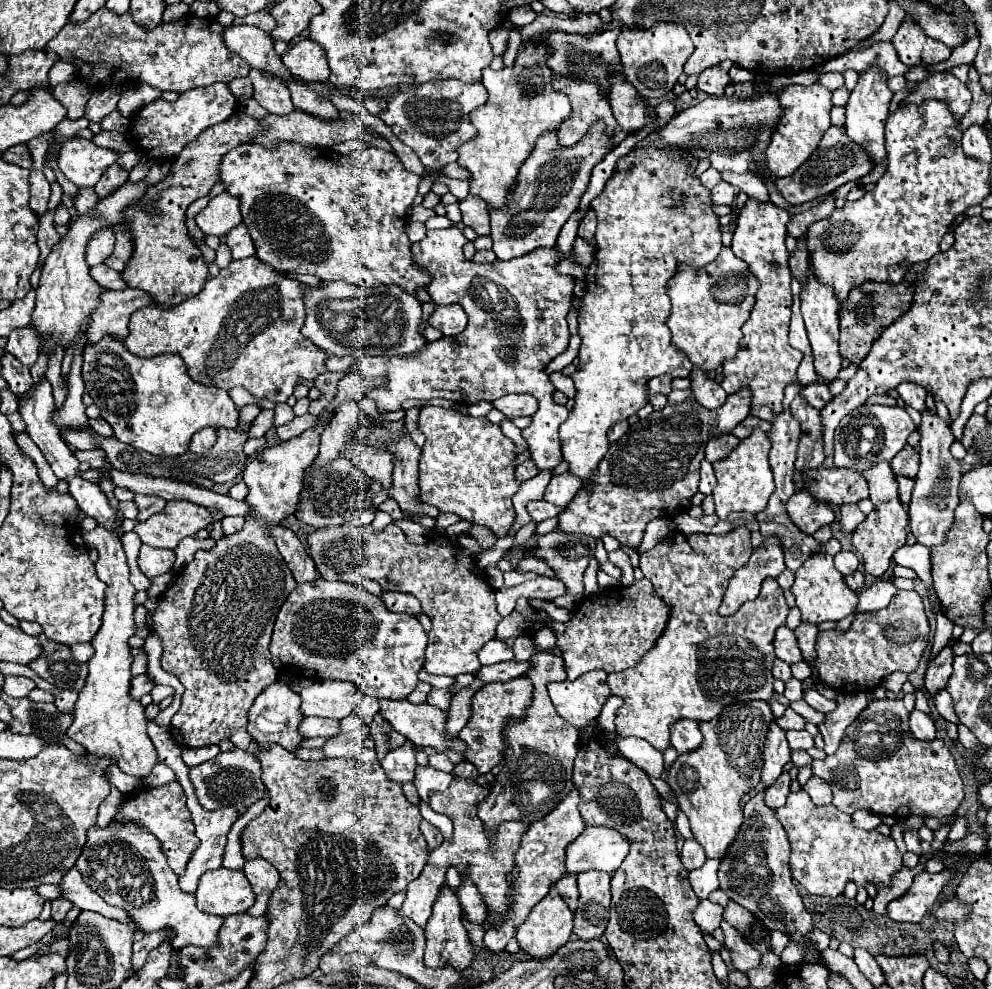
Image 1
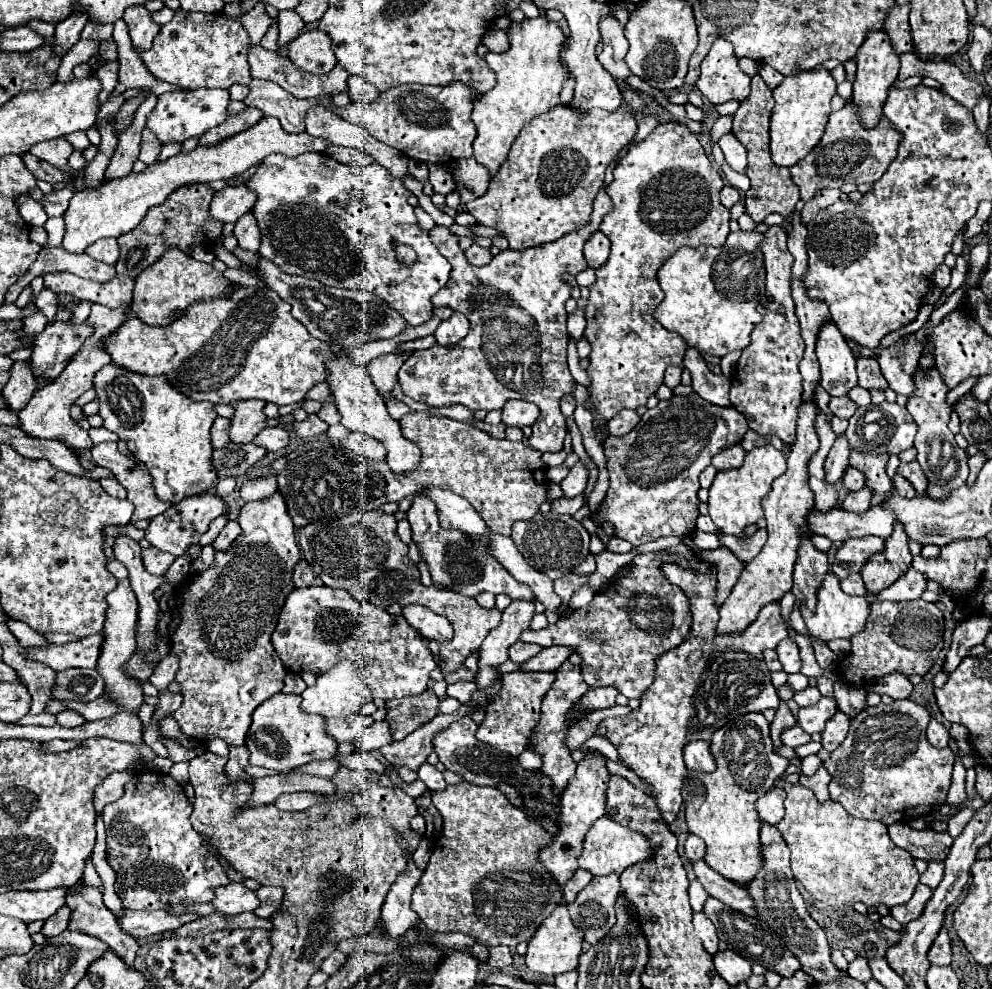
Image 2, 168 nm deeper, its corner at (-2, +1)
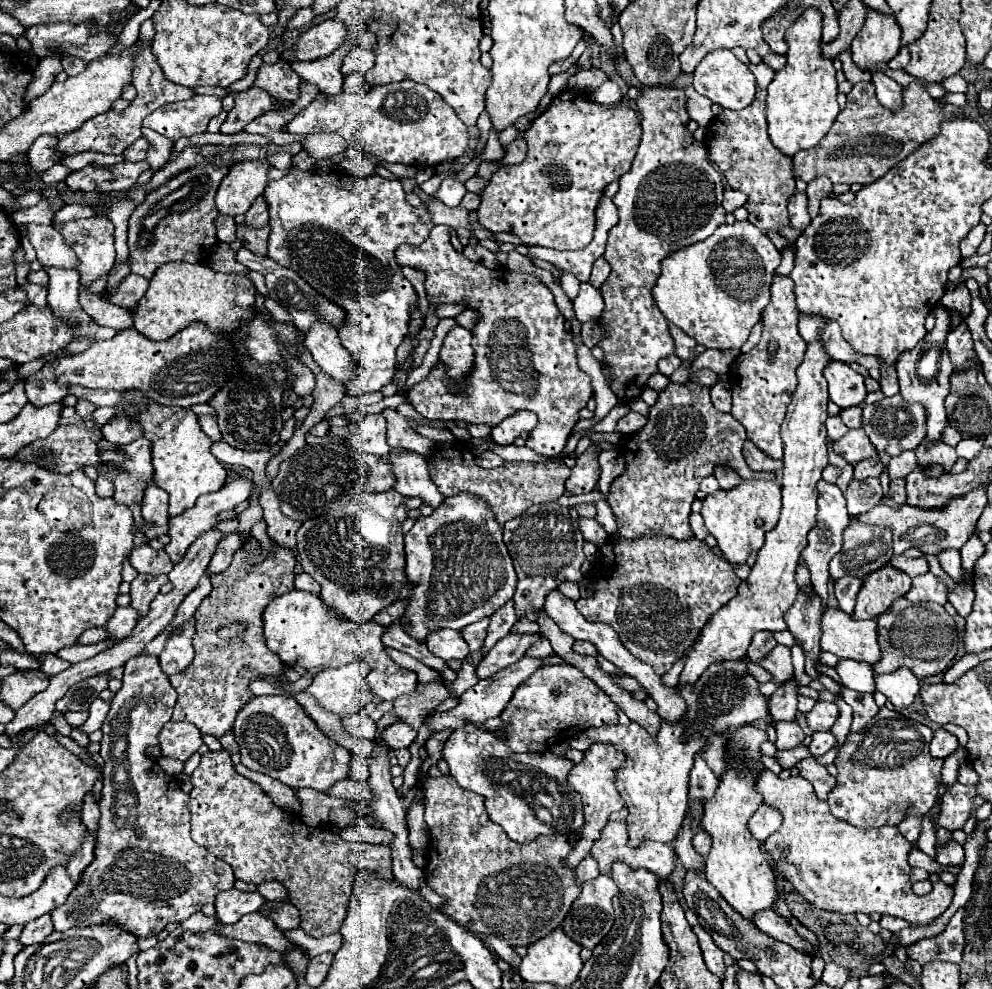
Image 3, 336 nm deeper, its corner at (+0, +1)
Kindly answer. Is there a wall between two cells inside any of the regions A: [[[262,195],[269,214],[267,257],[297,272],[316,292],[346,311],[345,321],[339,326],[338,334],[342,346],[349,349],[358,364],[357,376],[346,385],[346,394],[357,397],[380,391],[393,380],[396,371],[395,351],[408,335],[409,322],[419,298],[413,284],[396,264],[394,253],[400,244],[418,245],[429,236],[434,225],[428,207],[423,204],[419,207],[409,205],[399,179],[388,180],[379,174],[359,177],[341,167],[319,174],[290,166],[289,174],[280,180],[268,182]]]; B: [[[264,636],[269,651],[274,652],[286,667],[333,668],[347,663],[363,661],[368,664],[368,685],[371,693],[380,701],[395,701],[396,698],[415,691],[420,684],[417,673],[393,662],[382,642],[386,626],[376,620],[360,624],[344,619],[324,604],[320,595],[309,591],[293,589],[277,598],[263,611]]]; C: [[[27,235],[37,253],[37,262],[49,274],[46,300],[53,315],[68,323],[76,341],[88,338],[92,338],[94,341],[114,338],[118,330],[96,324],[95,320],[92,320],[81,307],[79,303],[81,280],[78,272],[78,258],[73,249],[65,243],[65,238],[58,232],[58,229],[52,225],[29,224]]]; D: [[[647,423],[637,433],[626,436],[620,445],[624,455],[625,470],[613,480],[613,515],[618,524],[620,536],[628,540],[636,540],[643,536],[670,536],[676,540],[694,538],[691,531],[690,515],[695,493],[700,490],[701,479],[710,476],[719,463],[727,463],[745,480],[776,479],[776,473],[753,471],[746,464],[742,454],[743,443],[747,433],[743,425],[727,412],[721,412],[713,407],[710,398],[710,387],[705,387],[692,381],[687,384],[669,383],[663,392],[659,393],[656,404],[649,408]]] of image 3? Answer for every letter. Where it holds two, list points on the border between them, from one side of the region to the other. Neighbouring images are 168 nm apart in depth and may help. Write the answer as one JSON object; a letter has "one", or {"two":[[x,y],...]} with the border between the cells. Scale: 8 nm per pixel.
{"A":"one","B":"one","C":{"two":[[44,268],[62,267],[77,269]]},"D":"one"}

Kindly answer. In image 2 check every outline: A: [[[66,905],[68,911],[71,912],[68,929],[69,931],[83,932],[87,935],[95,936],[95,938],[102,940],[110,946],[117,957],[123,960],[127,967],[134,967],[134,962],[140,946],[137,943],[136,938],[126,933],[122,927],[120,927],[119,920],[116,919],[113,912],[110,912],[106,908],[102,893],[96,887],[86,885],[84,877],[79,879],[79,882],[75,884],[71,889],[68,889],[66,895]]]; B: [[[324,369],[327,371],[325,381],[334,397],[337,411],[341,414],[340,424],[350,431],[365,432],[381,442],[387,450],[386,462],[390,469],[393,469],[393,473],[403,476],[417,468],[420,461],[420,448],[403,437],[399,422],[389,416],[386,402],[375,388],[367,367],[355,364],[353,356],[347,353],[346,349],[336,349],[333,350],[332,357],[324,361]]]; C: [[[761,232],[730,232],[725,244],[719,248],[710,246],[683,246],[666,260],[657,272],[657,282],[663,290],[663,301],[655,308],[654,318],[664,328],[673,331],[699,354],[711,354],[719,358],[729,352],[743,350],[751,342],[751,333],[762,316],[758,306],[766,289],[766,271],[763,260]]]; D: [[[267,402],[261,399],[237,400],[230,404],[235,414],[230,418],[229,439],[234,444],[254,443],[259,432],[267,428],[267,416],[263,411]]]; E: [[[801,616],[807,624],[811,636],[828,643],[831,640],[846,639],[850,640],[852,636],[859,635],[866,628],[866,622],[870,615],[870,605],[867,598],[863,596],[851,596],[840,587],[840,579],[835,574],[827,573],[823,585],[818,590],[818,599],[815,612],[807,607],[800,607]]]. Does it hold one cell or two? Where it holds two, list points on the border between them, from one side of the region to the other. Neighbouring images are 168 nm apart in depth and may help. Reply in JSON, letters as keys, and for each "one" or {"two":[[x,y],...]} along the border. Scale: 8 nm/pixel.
{"A":"one","B":"one","C":"one","D":"one","E":"one"}

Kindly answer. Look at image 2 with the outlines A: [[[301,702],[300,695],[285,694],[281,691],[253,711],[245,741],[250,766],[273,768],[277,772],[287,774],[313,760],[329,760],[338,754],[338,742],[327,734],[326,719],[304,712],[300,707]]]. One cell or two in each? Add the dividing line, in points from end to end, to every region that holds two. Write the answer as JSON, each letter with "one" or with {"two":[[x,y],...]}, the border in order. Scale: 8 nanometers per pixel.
{"A":"one"}

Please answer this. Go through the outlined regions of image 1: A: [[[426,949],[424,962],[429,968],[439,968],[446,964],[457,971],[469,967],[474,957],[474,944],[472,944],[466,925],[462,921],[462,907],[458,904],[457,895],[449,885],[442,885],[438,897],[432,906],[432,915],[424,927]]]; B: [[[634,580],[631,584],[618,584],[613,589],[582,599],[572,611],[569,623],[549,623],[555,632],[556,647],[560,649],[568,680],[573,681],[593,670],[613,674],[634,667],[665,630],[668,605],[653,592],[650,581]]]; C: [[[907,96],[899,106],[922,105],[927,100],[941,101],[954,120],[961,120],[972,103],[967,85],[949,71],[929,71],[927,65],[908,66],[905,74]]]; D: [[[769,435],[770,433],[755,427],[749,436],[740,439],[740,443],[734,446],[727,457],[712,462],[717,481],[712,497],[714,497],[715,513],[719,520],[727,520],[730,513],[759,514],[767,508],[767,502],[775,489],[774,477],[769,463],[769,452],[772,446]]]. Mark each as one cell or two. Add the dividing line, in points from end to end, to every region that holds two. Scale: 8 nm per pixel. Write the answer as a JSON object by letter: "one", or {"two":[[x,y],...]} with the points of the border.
{"A":"one","B":"one","C":"one","D":"one"}

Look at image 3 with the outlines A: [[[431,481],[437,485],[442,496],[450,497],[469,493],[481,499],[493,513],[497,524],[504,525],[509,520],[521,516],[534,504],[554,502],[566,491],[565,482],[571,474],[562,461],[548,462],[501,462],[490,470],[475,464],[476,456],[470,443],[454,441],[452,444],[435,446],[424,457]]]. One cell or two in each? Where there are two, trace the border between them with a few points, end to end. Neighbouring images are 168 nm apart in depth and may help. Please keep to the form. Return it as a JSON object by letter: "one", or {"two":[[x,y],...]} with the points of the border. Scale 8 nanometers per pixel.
{"A":"one"}

